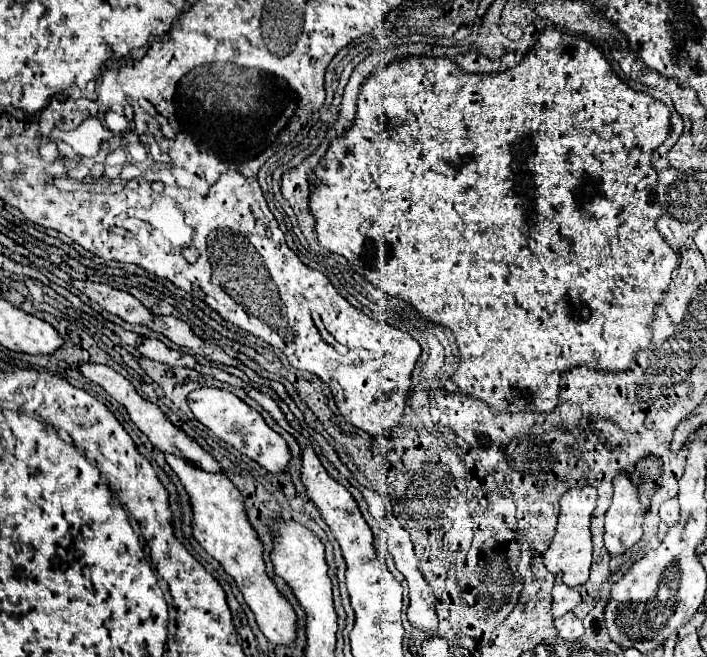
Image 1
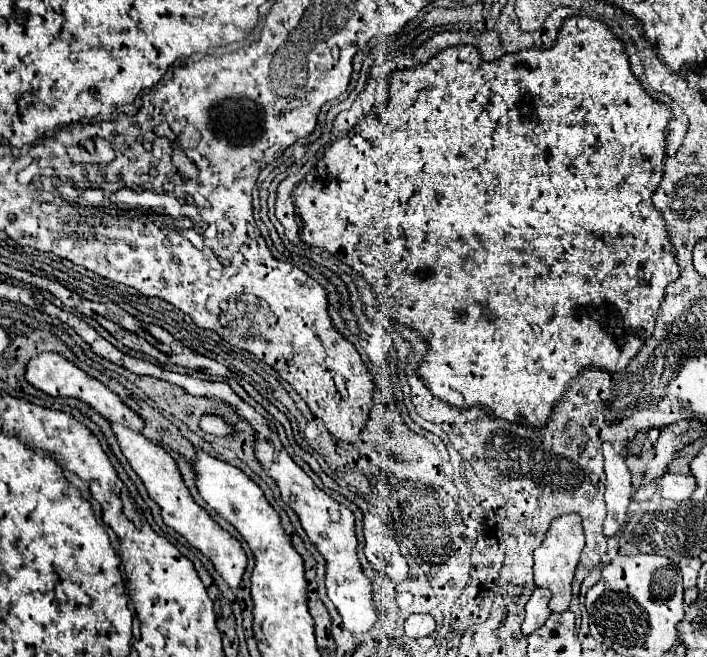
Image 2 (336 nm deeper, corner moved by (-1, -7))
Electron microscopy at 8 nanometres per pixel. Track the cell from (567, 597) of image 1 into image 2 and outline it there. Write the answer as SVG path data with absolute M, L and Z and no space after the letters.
M534 589L532 597L528 599L526 607L524 607L524 621L522 621L522 633L530 635L532 631L536 631L536 627L544 625L544 619L548 619L548 591L544 589Z

